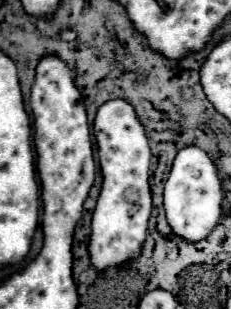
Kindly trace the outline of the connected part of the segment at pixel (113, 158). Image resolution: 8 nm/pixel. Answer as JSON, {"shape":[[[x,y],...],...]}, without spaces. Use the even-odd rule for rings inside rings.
{"shape":[[[123,98],[109,100],[97,110],[93,134],[97,140],[103,174],[99,206],[121,206],[121,210],[95,210],[91,218],[91,238],[87,244],[89,262],[91,268],[101,272],[127,260],[135,260],[141,254],[147,238],[147,220],[151,208],[149,142],[135,108]]]}

